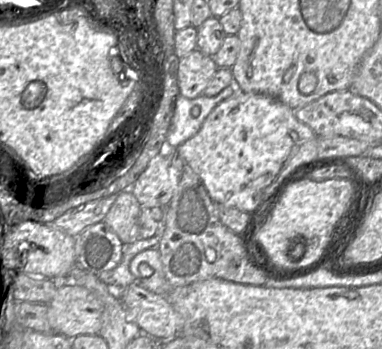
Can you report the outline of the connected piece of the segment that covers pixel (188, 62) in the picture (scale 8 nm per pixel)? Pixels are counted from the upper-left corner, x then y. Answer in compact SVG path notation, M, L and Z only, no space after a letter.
M198 48L179 58L180 95L189 99L202 95L217 69L213 57L204 54Z

